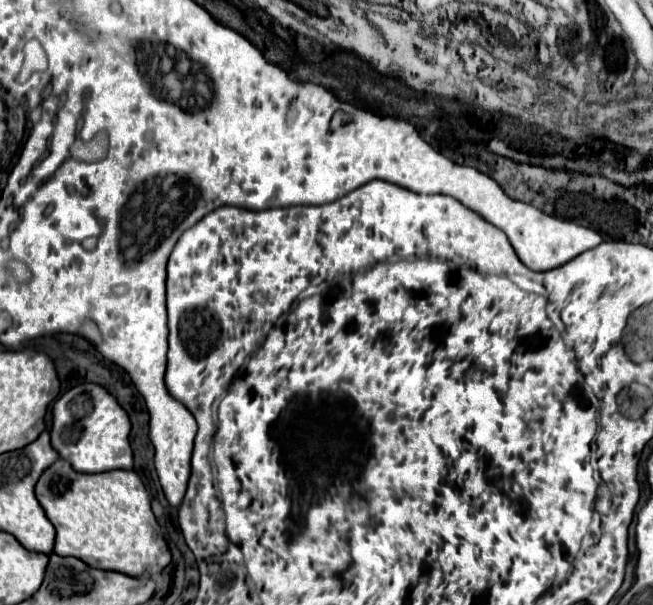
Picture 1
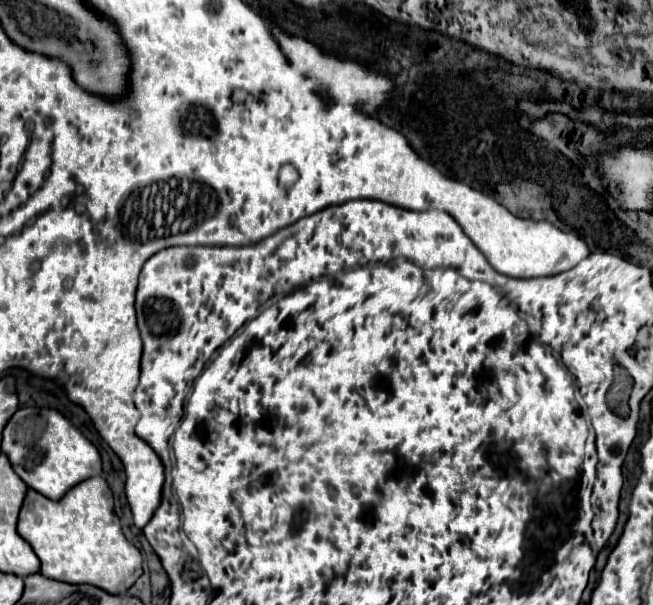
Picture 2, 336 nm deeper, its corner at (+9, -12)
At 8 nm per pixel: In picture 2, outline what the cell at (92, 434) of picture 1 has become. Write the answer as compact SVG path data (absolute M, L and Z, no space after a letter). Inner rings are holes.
M18 409L6 425L2 439L2 453L10 457L14 471L26 481L30 489L36 489L48 499L62 499L62 495L66 495L66 491L70 491L74 485L102 473L102 459L98 449L82 435L74 423L70 423L56 409Z

